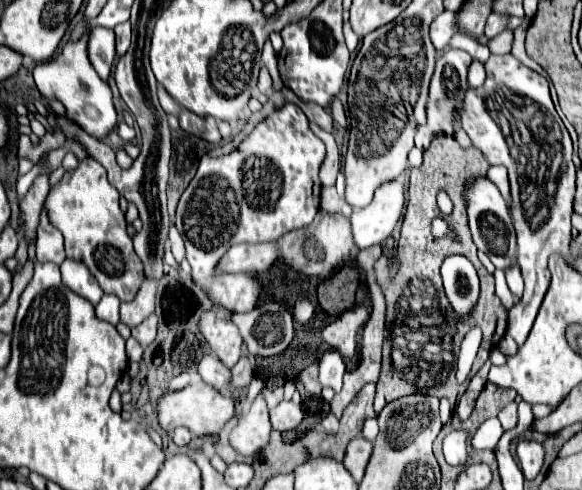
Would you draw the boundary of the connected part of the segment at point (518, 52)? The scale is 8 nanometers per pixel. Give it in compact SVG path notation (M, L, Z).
M525 17L525 23L515 29L515 41L513 41L513 51L511 51L511 53L513 53L519 61L523 61L527 67L531 67L531 69L541 69L541 67L539 67L533 59L529 59L527 53L525 53L525 33L527 33L529 23L531 23L531 19Z

